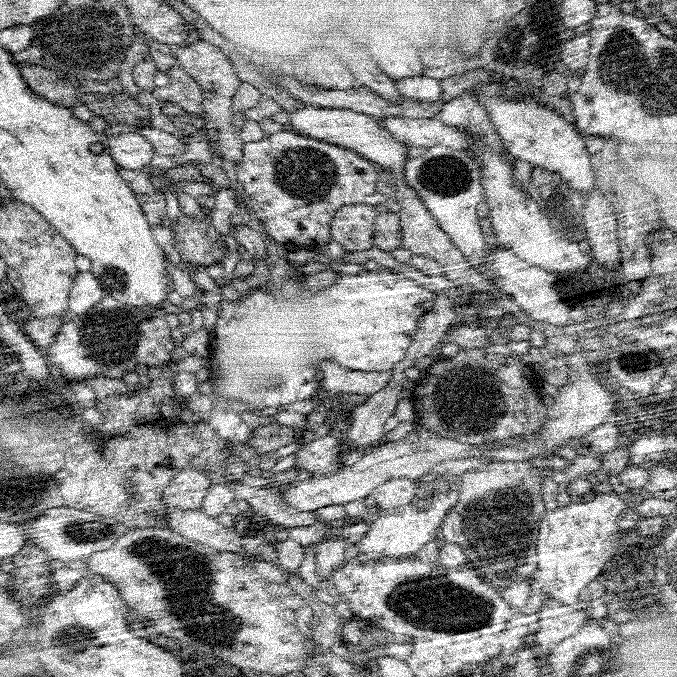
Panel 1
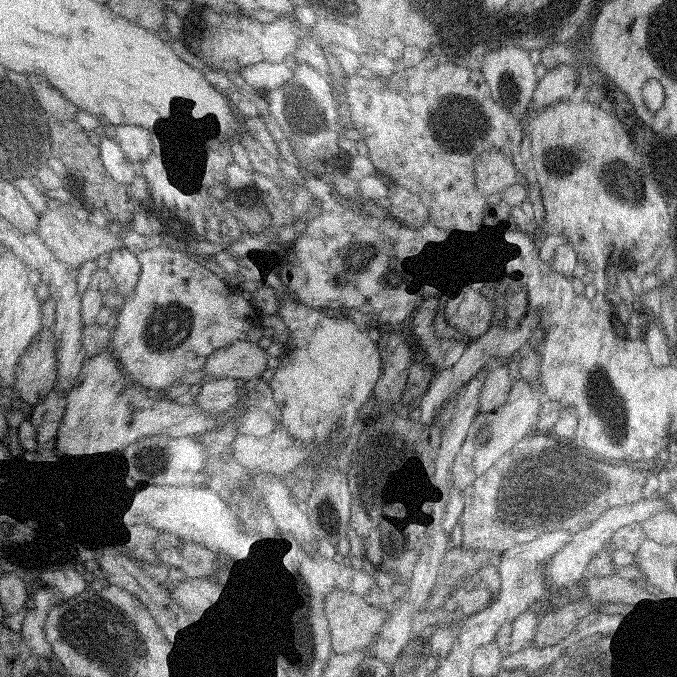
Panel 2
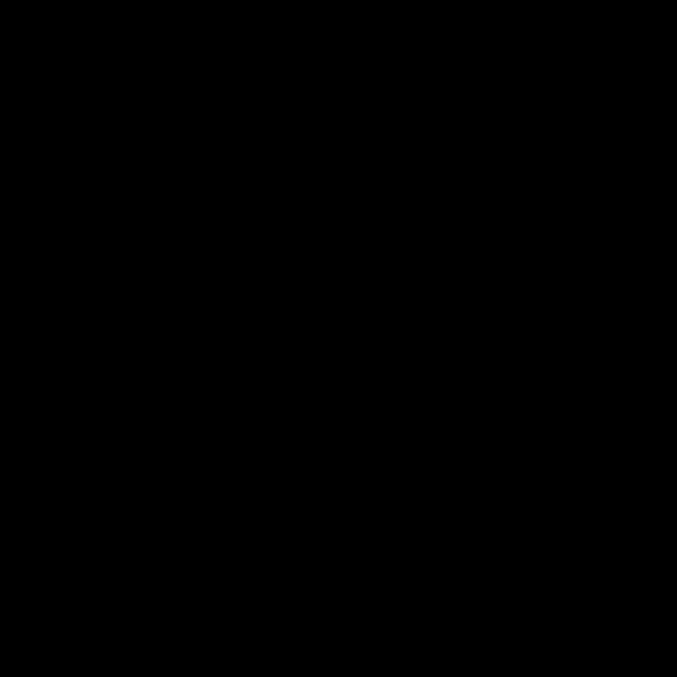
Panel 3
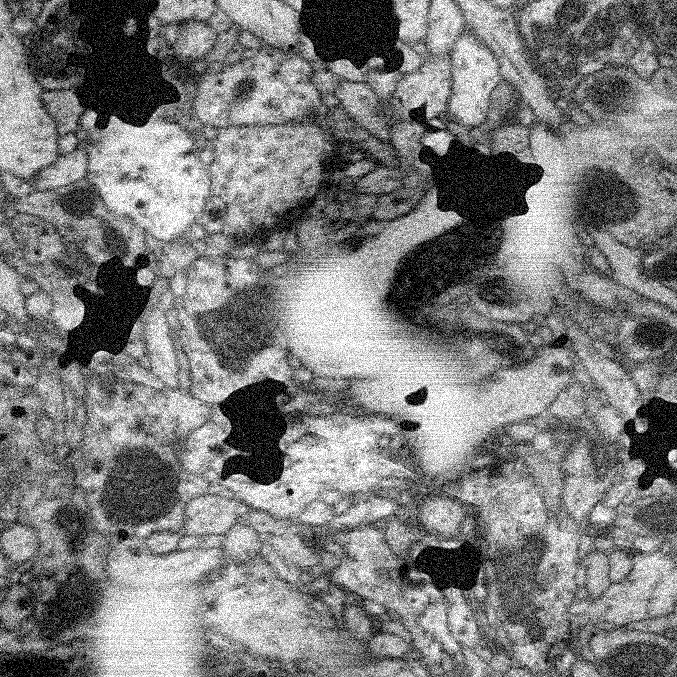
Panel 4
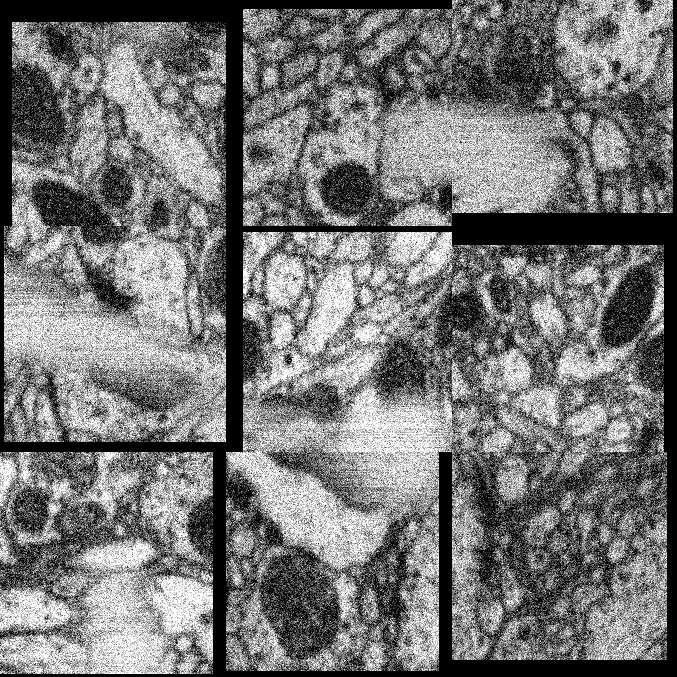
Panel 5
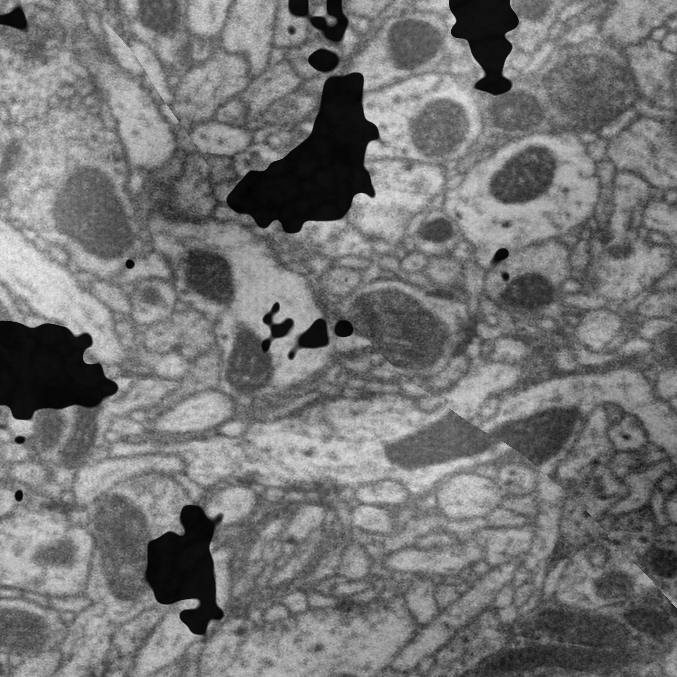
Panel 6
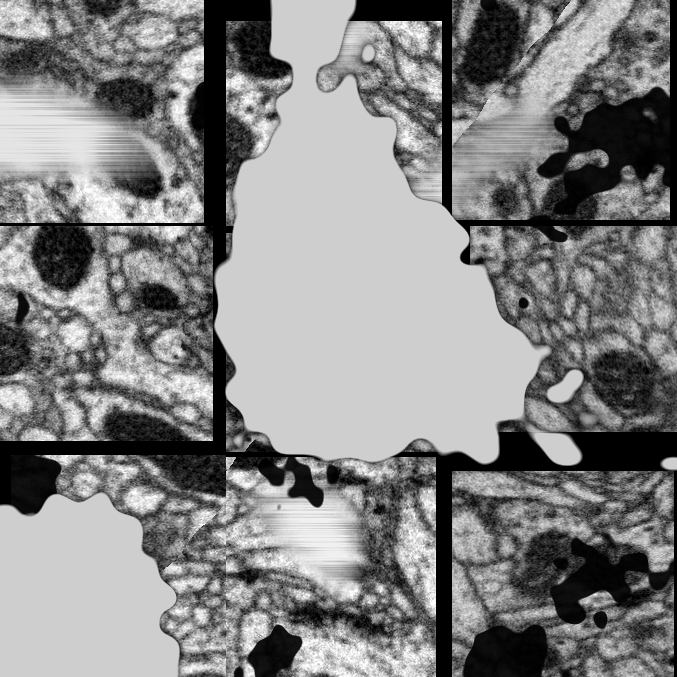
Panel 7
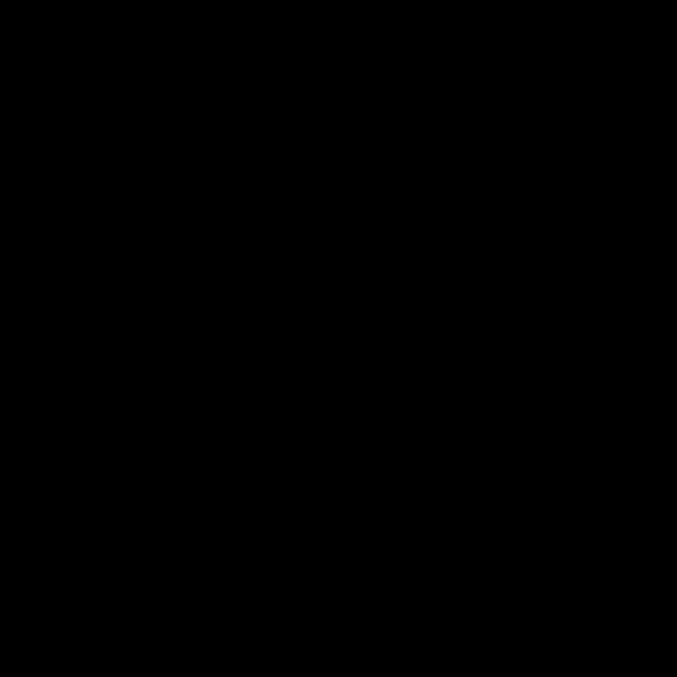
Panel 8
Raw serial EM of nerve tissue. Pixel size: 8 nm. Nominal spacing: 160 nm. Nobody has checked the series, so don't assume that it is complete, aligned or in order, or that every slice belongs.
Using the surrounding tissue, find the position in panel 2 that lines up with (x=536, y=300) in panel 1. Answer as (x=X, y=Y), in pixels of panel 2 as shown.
(x=308, y=554)

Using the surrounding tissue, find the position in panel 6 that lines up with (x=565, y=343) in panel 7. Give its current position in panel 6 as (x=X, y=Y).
(x=141, y=350)

